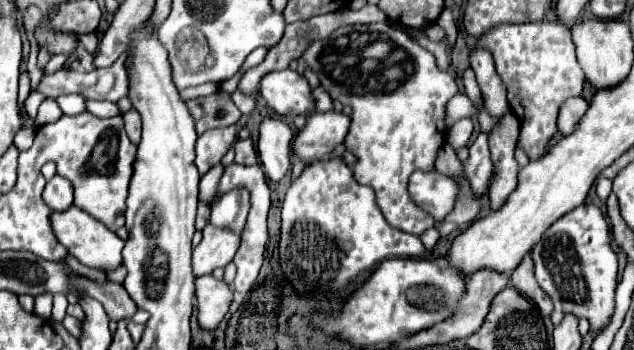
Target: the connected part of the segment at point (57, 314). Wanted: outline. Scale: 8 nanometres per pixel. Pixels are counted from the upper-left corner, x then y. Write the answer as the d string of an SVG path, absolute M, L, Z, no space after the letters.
M61 293L54 295L51 322L52 323L62 322L66 315L67 307L68 307L68 301L66 295Z

